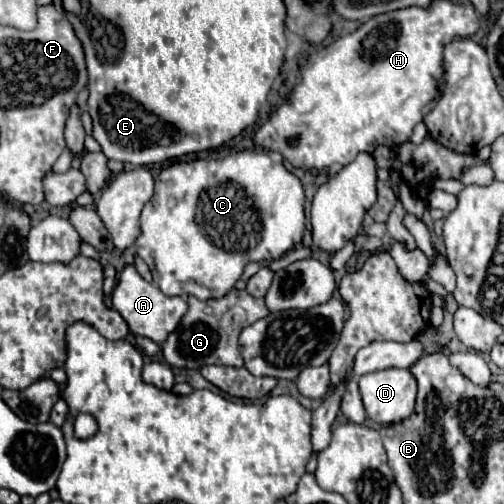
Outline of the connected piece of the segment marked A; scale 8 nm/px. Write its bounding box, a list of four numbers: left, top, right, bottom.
[112,265,188,345]

